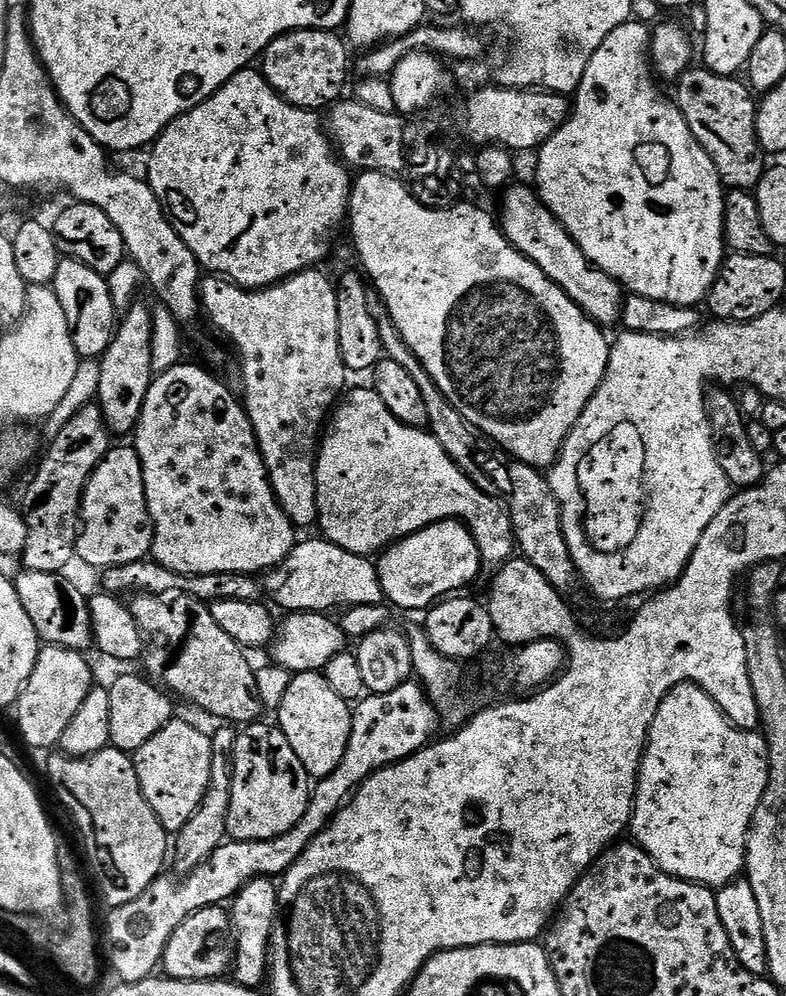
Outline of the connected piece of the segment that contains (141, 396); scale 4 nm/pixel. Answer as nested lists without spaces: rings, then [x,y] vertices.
[[[141,302],[133,303],[123,313],[116,329],[116,337],[110,342],[104,355],[99,357],[100,377],[96,400],[100,405],[109,430],[117,437],[135,433],[136,424],[146,402],[146,394],[154,379],[152,367],[152,334],[154,331],[154,312]]]

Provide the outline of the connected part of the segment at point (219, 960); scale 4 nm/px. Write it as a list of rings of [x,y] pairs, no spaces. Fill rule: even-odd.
[[[223,907],[199,908],[174,930],[164,951],[163,975],[169,980],[215,980],[234,964],[232,917]],[[224,911],[224,912],[223,912]]]

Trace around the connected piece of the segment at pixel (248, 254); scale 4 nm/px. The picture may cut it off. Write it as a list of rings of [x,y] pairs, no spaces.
[[[249,66],[243,68],[230,82],[226,82],[206,102],[202,102],[194,110],[182,114],[173,124],[168,125],[164,132],[151,145],[152,157],[148,160],[148,173],[146,179],[154,190],[154,194],[160,199],[160,204],[168,213],[175,224],[182,242],[190,246],[190,250],[198,258],[201,269],[212,274],[219,274],[227,278],[233,284],[239,284],[241,288],[266,288],[287,280],[289,276],[296,276],[300,272],[307,272],[320,266],[320,263],[328,256],[332,248],[332,239],[340,227],[345,227],[350,216],[352,202],[353,173],[348,164],[342,162],[334,147],[334,140],[326,131],[325,121],[319,120],[315,111],[299,108],[290,102],[286,102],[268,85],[263,71]]]

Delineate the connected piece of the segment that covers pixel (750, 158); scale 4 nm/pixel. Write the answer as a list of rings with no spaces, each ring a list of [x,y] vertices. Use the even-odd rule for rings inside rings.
[[[693,66],[681,74],[675,88],[674,103],[686,118],[694,138],[710,154],[721,181],[732,190],[755,189],[766,167],[766,153],[756,133],[758,100],[751,87],[736,76],[719,76],[709,68]]]

